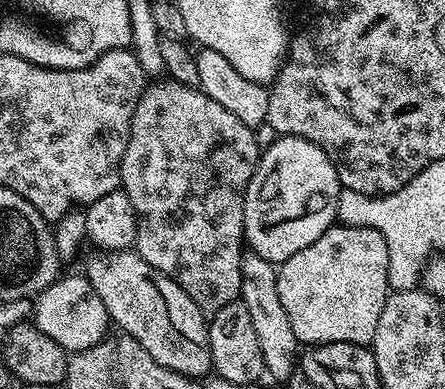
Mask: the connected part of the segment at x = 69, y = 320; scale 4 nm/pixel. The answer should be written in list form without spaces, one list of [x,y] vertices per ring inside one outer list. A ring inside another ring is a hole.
[[[80,273],[58,277],[48,288],[36,295],[33,302],[31,321],[55,344],[59,344],[66,352],[86,350],[95,344],[106,341],[108,330],[111,330],[109,309],[99,300],[95,288],[89,279]]]

